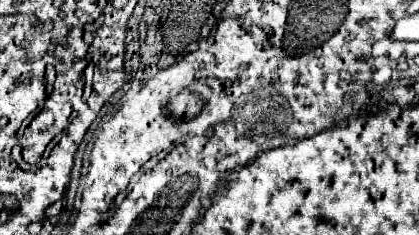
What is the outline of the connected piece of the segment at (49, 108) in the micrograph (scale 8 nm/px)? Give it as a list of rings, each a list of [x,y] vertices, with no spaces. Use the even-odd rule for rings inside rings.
[[[77,70],[67,74],[57,74],[52,93],[47,97],[43,109],[35,116],[25,129],[19,144],[22,148],[22,158],[27,162],[27,148],[37,148],[37,144],[51,142],[56,134],[63,131],[69,116],[74,111],[73,103],[83,100],[83,86],[77,84],[82,74]],[[35,142],[35,144],[33,144]]]

